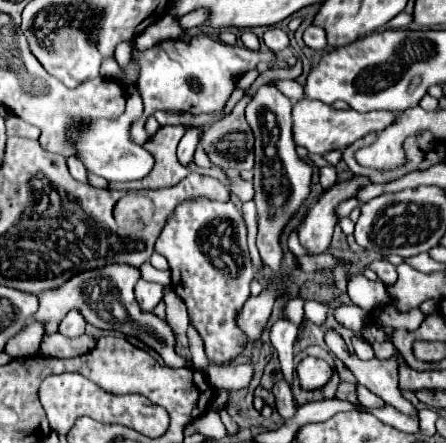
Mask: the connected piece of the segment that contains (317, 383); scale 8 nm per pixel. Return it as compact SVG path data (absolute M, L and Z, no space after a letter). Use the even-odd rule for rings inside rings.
M306 357L298 363L296 367L298 379L300 379L300 387L304 389L318 389L322 385L328 383L332 371L330 365L324 359L314 359L314 357Z

